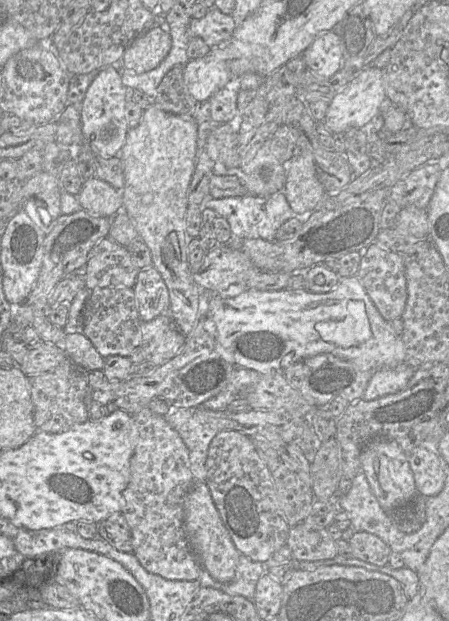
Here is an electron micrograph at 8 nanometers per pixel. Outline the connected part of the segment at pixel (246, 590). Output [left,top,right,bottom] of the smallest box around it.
[198,554,266,601]

